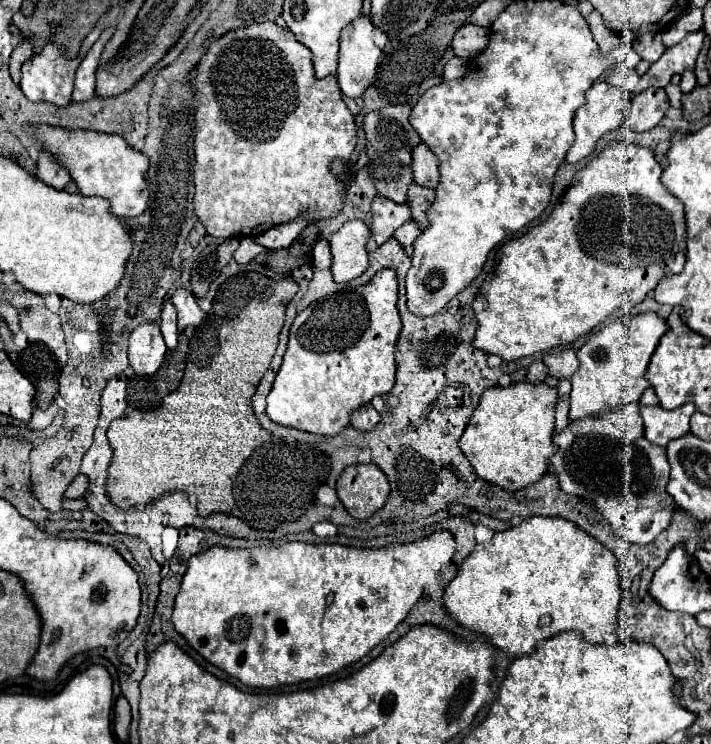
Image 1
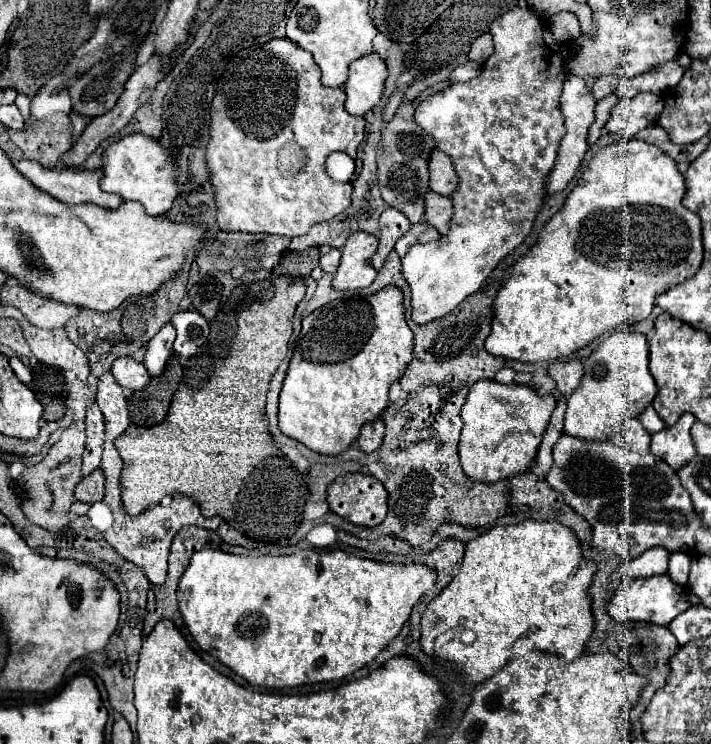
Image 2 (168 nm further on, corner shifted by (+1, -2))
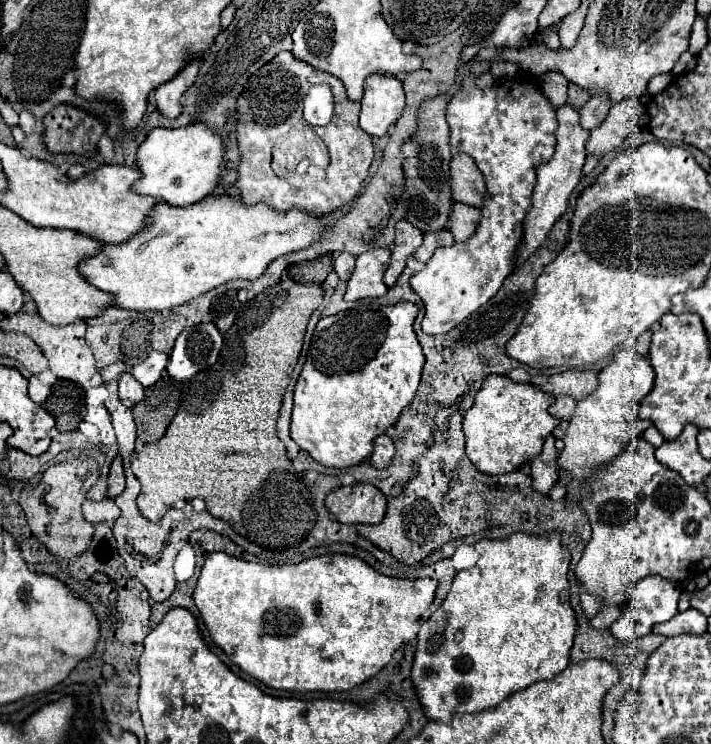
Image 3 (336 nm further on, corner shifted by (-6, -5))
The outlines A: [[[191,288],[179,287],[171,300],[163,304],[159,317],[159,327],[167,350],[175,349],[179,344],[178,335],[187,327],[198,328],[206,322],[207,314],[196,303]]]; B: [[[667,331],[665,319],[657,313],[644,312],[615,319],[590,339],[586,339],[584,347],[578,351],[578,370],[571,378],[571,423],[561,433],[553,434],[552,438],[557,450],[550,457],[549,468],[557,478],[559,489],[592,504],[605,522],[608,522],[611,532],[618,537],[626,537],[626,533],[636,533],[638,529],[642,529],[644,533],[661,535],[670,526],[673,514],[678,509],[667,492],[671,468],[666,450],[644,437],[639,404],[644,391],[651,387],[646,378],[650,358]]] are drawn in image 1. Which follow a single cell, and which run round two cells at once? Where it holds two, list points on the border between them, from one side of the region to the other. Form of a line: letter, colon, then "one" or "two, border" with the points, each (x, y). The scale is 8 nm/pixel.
A: two, border (171, 300), (170, 302), (176, 311), (176, 328), (179, 332)
B: two, border (638, 402), (629, 402), (616, 410), (595, 416), (585, 416), (571, 421)

